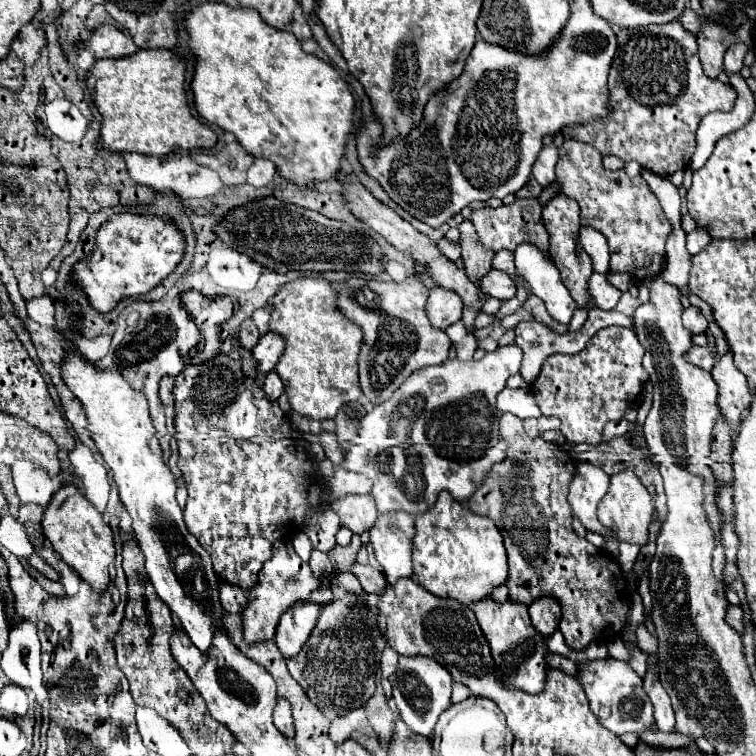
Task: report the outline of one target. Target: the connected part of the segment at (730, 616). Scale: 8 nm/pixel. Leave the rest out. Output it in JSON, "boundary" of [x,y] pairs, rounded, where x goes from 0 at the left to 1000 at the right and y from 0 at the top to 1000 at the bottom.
{"boundary":[[[963,799],[960,804],[960,823],[974,833],[974,836],[984,836],[984,828],[981,828],[981,804],[979,802],[971,802],[971,799]]]}

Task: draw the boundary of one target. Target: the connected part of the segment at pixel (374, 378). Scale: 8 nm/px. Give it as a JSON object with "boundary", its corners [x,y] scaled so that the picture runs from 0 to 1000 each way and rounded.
{"boundary":[[[542,365],[534,373],[460,368],[447,378],[447,410],[463,426],[474,429],[481,442],[474,471],[474,500],[481,524],[492,534],[511,532],[548,489],[585,481],[593,474],[593,463],[598,458],[595,447],[587,437],[569,431],[561,410],[563,397],[566,384],[550,365]]]}

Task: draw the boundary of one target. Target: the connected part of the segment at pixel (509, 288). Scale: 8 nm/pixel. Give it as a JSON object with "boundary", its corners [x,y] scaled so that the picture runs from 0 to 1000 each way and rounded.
{"boundary":[[[648,357],[640,368],[638,368],[638,384],[659,397],[675,397],[683,392],[683,376],[680,370],[661,360],[661,357]]]}

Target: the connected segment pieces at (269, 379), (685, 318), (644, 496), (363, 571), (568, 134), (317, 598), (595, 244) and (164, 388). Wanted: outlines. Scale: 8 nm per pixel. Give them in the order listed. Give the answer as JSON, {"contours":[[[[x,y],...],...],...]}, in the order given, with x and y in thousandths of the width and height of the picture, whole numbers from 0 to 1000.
{"contours":[[[[362,489],[354,492],[352,500],[349,500],[349,519],[352,519],[352,524],[354,524],[360,532],[368,529],[368,526],[376,521],[376,508],[373,508],[370,497],[368,497]]],[[[913,405],[913,407],[905,410],[905,415],[902,415],[902,429],[905,429],[915,442],[929,442],[929,439],[937,437],[934,421],[931,421],[929,413],[926,413],[923,407],[918,407],[918,405]]],[[[825,622],[825,624],[807,630],[807,646],[791,667],[791,688],[799,696],[804,696],[815,706],[817,714],[839,717],[839,720],[847,720],[847,722],[854,720],[857,696],[862,690],[862,659],[839,624]]],[[[474,743],[468,745],[463,757],[476,767],[479,778],[484,782],[484,800],[487,806],[500,812],[500,786],[512,774],[509,761],[503,754],[492,751],[489,746],[479,747]]],[[[889,26],[886,32],[860,32],[854,37],[823,37],[817,45],[817,66],[807,87],[807,153],[802,159],[786,159],[786,164],[762,164],[746,169],[746,183],[762,183],[767,188],[783,190],[796,201],[796,206],[812,204],[825,214],[841,212],[849,222],[870,230],[889,233],[894,225],[905,225],[913,220],[913,209],[921,196],[921,169],[923,161],[944,146],[968,146],[974,122],[966,111],[955,111],[952,106],[939,106],[929,85],[923,79],[923,58],[921,48],[910,42],[899,26]]],[[[423,775],[421,780],[415,780],[415,783],[407,788],[407,794],[410,794],[410,796],[418,796],[418,799],[423,799],[423,804],[429,804],[431,796],[442,794],[442,783],[439,783],[434,775]]],[[[786,302],[767,304],[767,323],[783,341],[783,357],[802,362],[804,360],[804,323],[802,315]]],[[[225,497],[214,500],[214,505],[212,505],[212,526],[214,526],[214,534],[220,534],[220,537],[230,534],[230,500],[225,500]]]]}

